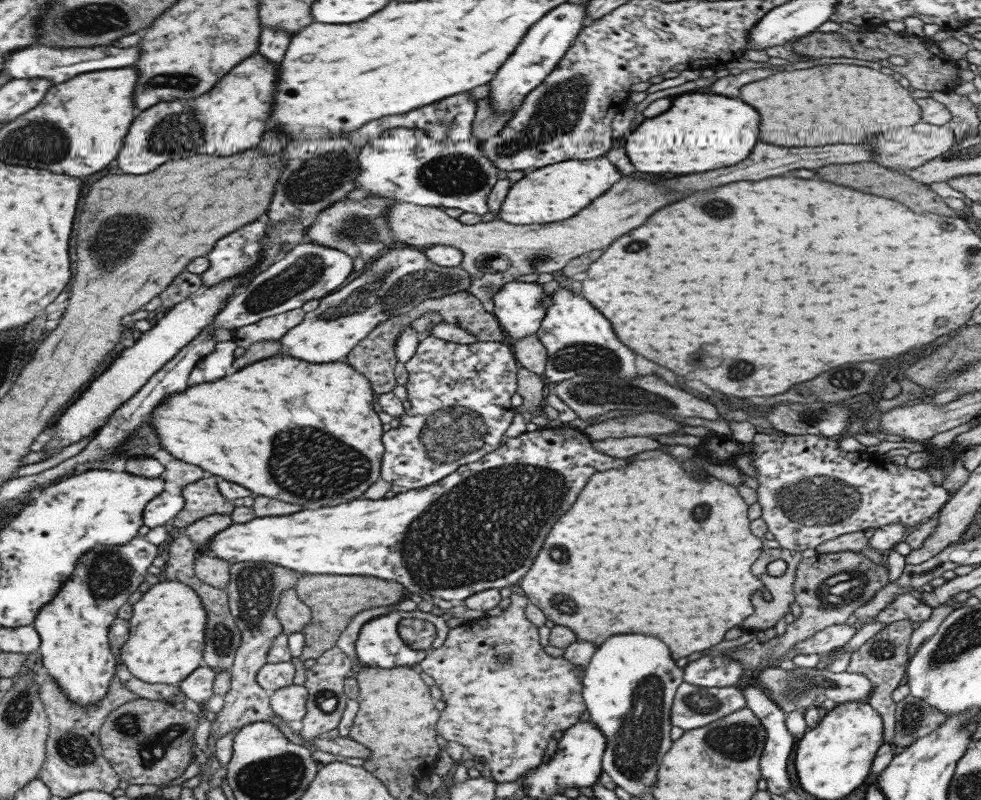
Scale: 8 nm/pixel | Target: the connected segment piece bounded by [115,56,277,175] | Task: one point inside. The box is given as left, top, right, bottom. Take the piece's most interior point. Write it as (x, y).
(232, 117)

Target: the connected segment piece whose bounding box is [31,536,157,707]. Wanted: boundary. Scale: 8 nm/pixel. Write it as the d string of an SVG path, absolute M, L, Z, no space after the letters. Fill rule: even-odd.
M140 536L131 538L121 546L95 544L77 560L75 570L71 572L73 576L59 588L59 592L48 604L45 604L44 608L35 614L31 626L39 635L37 651L42 661L41 668L55 680L55 684L61 688L61 692L69 702L77 706L94 707L107 694L107 686L115 674L115 665L118 663L107 643L109 624L113 622L117 609L127 601L129 594L135 592L137 586L143 582L147 567L151 566L155 556L157 556L157 547Z

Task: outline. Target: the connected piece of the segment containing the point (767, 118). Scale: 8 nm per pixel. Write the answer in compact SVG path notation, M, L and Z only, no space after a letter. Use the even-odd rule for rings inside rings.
M825 64L805 70L775 72L763 80L741 86L741 100L759 108L759 138L775 146L823 146L823 144L859 144L881 130L913 126L921 120L919 106L893 76L865 66Z

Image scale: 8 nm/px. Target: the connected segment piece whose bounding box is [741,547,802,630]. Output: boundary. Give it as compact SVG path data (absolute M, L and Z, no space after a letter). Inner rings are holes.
M779 547L762 549L761 554L755 559L753 566L751 566L751 572L753 572L753 576L757 576L763 586L751 596L753 612L741 622L741 624L743 624L743 626L741 626L742 630L761 630L771 628L775 626L777 620L783 618L784 614L789 612L789 605L795 601L793 590L795 569L797 569L797 565L801 559L802 557L799 551L790 551ZM773 560L783 560L783 562L785 562L786 569L781 576L770 576L767 573L765 568L767 568L767 564L773 562Z

